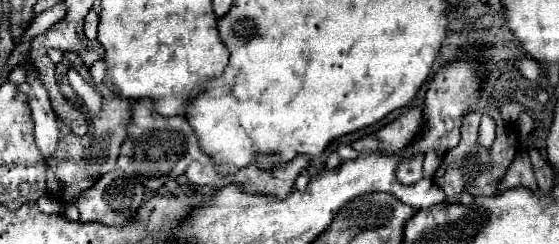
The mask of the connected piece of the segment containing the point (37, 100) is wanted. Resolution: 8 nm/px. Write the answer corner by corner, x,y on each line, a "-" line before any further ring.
26,52
22,56
18,66
22,70
26,70
26,82
32,86
32,90
28,94
28,104
32,108
32,118
36,124
34,136
36,136
36,144
38,144
40,152
44,154
44,158
48,158
48,156
52,156
52,152
56,150
56,142
60,140
58,118
52,112
48,90
44,90
44,84
40,82
40,74
38,74
36,66
32,66
30,52

